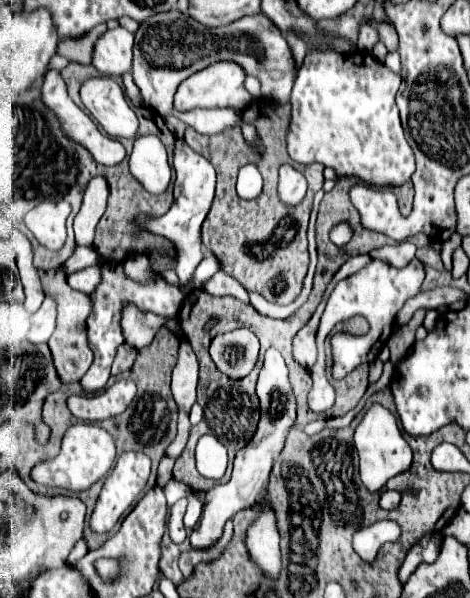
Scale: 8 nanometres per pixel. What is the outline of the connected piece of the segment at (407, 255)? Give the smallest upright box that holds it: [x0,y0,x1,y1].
[371,242,417,266]

